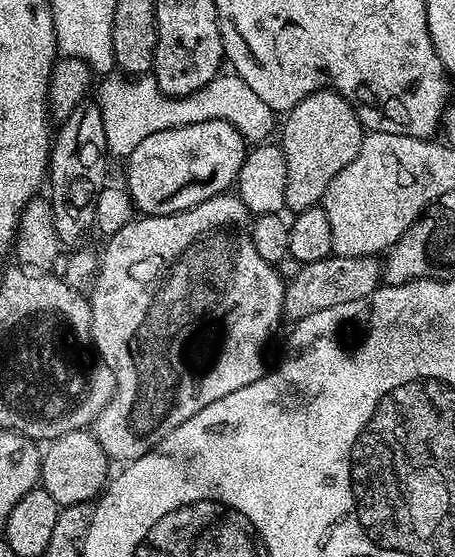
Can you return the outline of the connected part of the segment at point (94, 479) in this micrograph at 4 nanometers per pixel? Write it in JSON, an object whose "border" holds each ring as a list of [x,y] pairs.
{"border":[[[92,430],[64,431],[46,447],[49,448],[44,448],[41,457],[39,483],[47,493],[51,493],[51,497],[55,497],[58,508],[96,500],[105,490],[111,478],[111,470],[109,471],[111,460],[99,445],[97,438],[93,436]]]}

